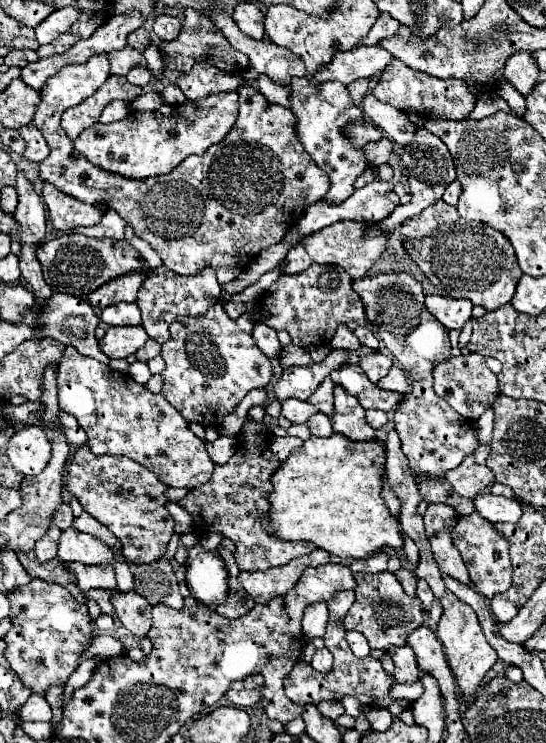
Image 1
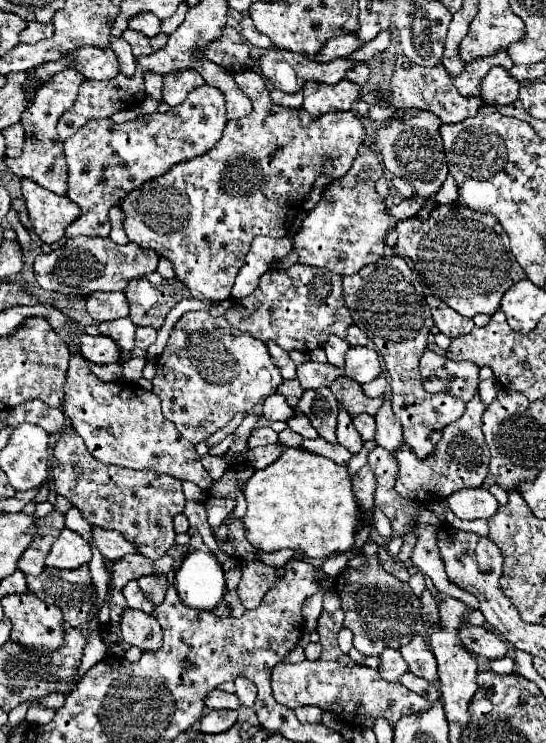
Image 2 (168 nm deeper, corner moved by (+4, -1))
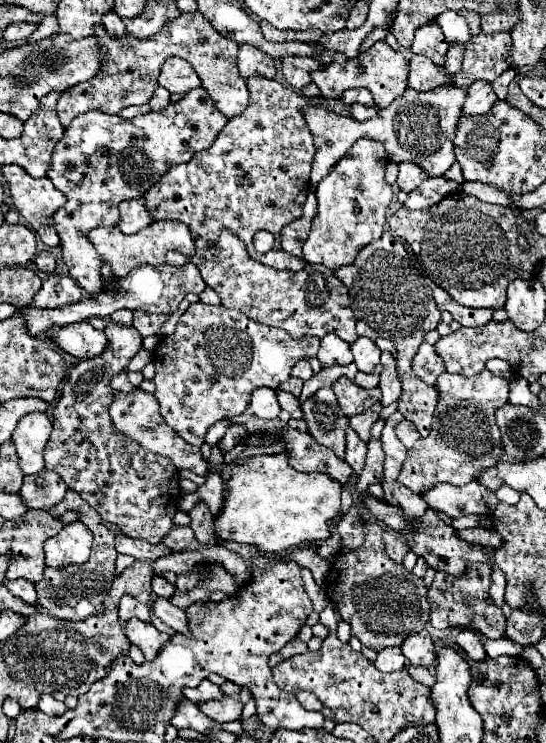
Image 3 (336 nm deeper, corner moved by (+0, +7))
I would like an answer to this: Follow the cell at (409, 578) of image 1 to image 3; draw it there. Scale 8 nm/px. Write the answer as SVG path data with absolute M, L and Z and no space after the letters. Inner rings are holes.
M392 529L384 531L384 545L386 545L386 553L390 555L390 559L394 563L402 563L404 555L410 551L410 547L404 543L404 539L400 535L396 535Z

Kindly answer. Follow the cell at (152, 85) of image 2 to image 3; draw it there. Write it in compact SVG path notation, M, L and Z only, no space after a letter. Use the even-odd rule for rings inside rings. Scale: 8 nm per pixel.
M158 87L158 89L154 91L154 97L150 99L148 105L152 107L152 111L162 111L162 109L168 107L168 103L170 103L170 93L168 93L166 89Z

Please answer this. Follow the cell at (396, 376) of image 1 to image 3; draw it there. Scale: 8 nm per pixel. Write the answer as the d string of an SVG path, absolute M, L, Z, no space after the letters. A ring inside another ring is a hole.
M376 365L372 373L358 373L358 375L354 377L354 383L360 385L360 387L366 387L366 389L370 389L370 387L378 387L380 371L382 371L382 365Z

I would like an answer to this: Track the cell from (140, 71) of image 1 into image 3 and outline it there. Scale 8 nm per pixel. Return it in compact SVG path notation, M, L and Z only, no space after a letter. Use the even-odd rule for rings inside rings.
M110 11L110 13L104 13L104 17L102 17L102 23L104 23L106 31L108 31L112 37L122 37L122 35L126 33L122 19L120 19L120 17L118 17L114 11Z

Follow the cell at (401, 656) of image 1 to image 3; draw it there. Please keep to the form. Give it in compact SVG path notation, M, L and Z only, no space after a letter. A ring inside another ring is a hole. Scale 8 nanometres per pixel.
M390 647L390 649L384 649L378 653L378 659L374 661L374 665L384 673L392 673L392 671L408 669L410 661L402 655L400 647Z

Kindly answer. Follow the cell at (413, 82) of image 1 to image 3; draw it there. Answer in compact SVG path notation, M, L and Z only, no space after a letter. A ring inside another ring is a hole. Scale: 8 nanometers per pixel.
M414 55L410 59L410 75L408 75L408 87L426 91L434 89L438 85L452 85L452 77L438 65L434 65L424 55Z

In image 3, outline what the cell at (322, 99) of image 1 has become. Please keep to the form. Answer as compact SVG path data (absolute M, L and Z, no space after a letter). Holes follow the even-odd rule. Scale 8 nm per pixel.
M378 41L358 57L348 59L342 65L332 61L330 65L316 69L310 75L312 75L312 81L318 85L322 97L326 99L338 99L346 89L364 87L374 95L376 105L382 109L382 107L388 107L396 97L400 97L408 87L408 59L402 53L394 51L386 41Z

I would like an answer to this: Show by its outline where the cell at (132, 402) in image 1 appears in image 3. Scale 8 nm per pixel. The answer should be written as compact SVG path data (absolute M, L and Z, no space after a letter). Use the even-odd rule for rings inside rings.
M136 391L132 395L122 395L122 393L116 393L116 399L114 403L110 405L110 417L114 421L114 427L118 431L122 431L126 437L138 441L144 449L152 451L152 453L158 453L158 455L164 455L164 457L170 457L172 463L178 467L178 469L190 469L202 477L206 477L208 473L208 461L202 459L202 453L200 449L194 449L192 445L186 445L186 441L182 441L174 429L170 429L164 421L162 421L162 415L158 415L158 403L156 403L156 397L150 395L150 393L144 393L144 391Z

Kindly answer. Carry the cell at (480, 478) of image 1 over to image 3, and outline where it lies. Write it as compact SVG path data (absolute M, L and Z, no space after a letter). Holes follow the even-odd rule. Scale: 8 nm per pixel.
M484 369L474 377L458 377L442 373L436 381L438 405L428 437L420 437L410 421L396 425L396 437L408 449L406 461L398 481L414 493L424 493L436 483L466 485L482 469L494 467L504 455L500 429L496 425L496 411L508 403L508 381Z

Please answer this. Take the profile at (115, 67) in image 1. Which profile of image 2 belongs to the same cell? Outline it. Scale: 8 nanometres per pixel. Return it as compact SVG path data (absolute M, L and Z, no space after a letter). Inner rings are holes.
M80 47L74 53L78 57L78 65L74 65L84 77L88 79L114 79L120 73L118 57L112 49L98 49L98 47Z

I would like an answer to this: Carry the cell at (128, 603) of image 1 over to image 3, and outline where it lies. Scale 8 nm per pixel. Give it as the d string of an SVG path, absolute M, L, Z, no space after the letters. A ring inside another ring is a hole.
M130 619L126 623L126 631L124 633L126 633L128 641L132 645L136 645L144 653L146 661L152 661L156 657L156 653L160 651L160 647L170 639L166 633L158 631L154 625L144 623L140 619Z

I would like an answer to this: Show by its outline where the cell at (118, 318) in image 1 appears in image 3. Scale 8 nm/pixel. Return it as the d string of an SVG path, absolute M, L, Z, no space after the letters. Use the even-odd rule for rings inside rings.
M112 321L104 329L108 345L102 355L88 361L78 361L70 371L62 385L60 397L52 409L52 435L44 451L44 467L56 471L66 485L76 491L90 507L98 511L98 515L120 527L120 531L132 539L146 539L150 543L160 543L164 535L172 529L174 513L178 511L180 487L178 487L178 469L172 465L168 457L150 453L142 449L136 441L118 433L112 425L112 417L108 413L110 403L114 401L114 389L110 387L110 379L122 373L136 351L142 347L142 337L134 327L114 325Z

